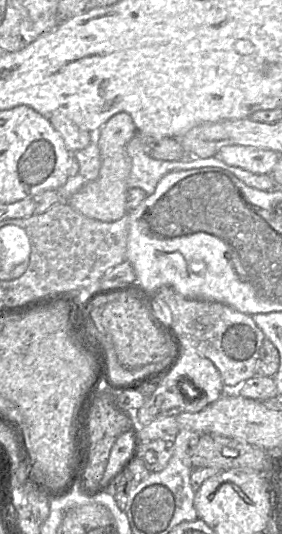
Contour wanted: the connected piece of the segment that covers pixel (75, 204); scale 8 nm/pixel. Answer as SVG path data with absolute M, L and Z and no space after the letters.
M127 113L115 114L95 134L101 157L99 175L66 200L72 208L88 218L102 222L114 222L129 213L126 207L126 192L131 159L126 152L126 146L136 134L136 126Z

